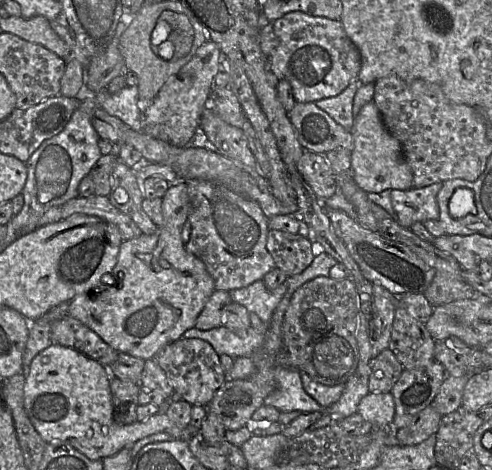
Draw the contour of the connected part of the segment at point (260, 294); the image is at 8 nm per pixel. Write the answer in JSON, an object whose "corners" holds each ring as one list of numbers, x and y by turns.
{"corners":[[257,280,246,287,228,292,234,302,243,305,249,312,255,313,268,325,286,290,286,282,274,290,268,290,263,280]]}

